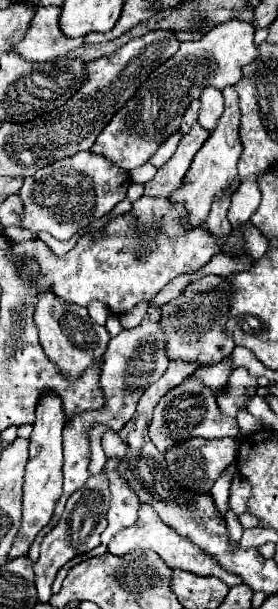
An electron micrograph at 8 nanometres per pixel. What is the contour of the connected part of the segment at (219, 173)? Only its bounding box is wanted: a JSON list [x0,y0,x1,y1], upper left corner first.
[168,87,242,231]

